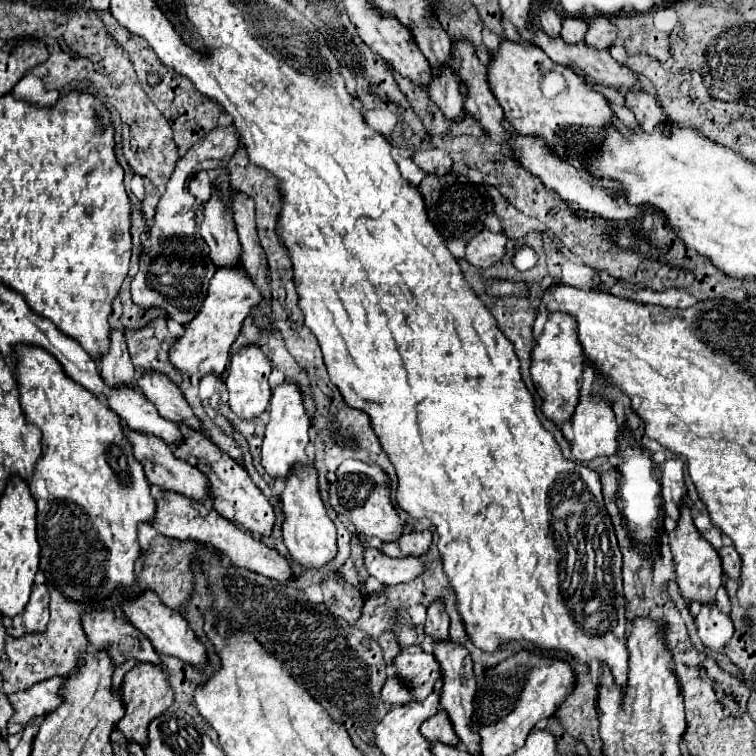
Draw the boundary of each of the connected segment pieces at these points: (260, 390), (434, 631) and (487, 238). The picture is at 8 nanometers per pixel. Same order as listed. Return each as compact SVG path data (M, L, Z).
M248 344L246 348L238 350L232 356L226 386L228 386L228 392L230 392L228 404L230 404L230 408L236 416L250 420L250 418L260 416L268 408L268 402L270 402L270 396L272 396L272 390L270 390L270 384L268 384L270 372L272 372L270 358L260 350L258 344Z
M434 600L428 606L428 618L424 624L426 636L432 636L434 640L446 640L448 638L448 614L444 610L444 602L442 600Z
M482 230L476 234L466 246L466 260L476 268L488 268L496 264L506 252L506 236L502 232L494 234L490 230Z

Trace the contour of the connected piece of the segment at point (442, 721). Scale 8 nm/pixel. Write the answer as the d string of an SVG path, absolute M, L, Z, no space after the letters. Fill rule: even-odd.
M440 710L438 716L432 716L422 724L422 734L430 742L442 742L448 746L458 746L458 742L460 742L452 728L452 722L448 720L448 714L444 710Z

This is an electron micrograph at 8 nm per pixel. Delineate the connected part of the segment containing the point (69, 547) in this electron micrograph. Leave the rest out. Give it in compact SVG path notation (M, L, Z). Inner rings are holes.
M18 344L14 366L26 420L42 430L42 456L28 482L38 506L38 542L42 548L40 566L46 578L64 592L64 598L90 602L102 600L118 586L128 588L136 580L134 562L142 554L136 530L140 522L150 522L156 512L150 484L124 436L120 416L104 406L96 394L80 388L80 384L68 378L52 354L44 352L44 348ZM72 534L76 534L74 544L70 542Z

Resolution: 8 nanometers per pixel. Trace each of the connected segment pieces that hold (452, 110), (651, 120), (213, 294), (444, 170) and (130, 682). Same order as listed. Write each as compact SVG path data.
M446 66L440 68L434 74L434 84L428 84L428 96L432 98L434 104L440 106L446 118L450 120L460 120L462 118L462 94L460 94L460 82L456 74Z
M634 86L634 88L626 90L624 98L626 98L626 106L634 112L636 120L640 122L640 126L646 132L652 132L652 128L656 124L668 120L666 114L662 112L662 108L658 106L658 102L648 92L644 92L640 86Z
M240 266L216 268L200 314L190 324L186 324L184 336L170 350L172 364L188 378L202 378L206 372L224 372L230 356L230 346L240 334L242 322L260 302L262 292L252 284L248 274Z
M426 148L426 150L418 150L412 156L414 164L418 168L422 168L426 174L448 174L452 168L452 158L448 152L438 150L438 148Z
M138 662L126 676L122 682L122 698L124 698L124 706L126 706L126 714L124 718L116 724L118 730L122 730L122 734L130 740L136 740L140 746L144 746L148 740L148 724L160 716L164 710L168 710L174 702L174 692L168 684L168 678L164 674L164 670L156 664L150 662Z

